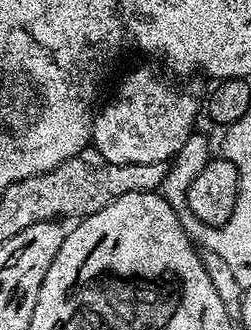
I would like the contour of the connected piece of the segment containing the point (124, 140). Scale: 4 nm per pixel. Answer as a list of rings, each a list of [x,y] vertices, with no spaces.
[[[137,68],[134,72],[129,72],[125,76],[125,81],[117,88],[117,93],[113,96],[113,101],[105,109],[98,111],[93,117],[93,127],[91,129],[91,144],[97,148],[103,158],[112,164],[134,164],[135,162],[147,162],[148,164],[163,164],[172,161],[177,152],[183,150],[184,143],[187,142],[190,135],[195,132],[195,123],[197,120],[197,100],[185,88],[176,88],[173,84],[164,84],[155,73],[149,68]]]

